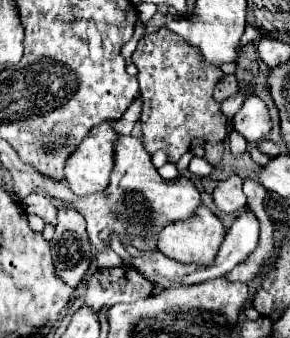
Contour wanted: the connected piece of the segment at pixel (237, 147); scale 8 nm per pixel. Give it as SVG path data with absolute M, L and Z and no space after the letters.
M231 131L229 133L229 149L235 157L241 157L247 151L247 141L237 131Z

